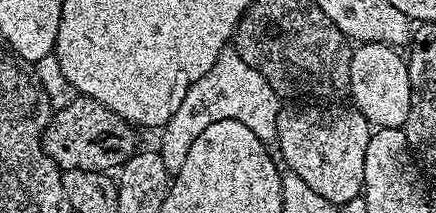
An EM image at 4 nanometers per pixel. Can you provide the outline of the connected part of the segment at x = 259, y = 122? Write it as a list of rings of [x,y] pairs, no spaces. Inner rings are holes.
[[[226,49],[219,53],[215,65],[211,65],[211,69],[203,77],[199,77],[199,81],[195,81],[191,89],[187,89],[183,105],[175,109],[171,121],[167,121],[160,132],[159,150],[163,165],[167,165],[170,176],[177,175],[187,162],[187,152],[191,150],[195,137],[199,137],[199,133],[203,133],[207,125],[215,125],[215,121],[243,121],[243,125],[247,125],[247,129],[251,129],[251,133],[255,133],[259,141],[266,145],[276,144],[282,106],[282,100],[275,89],[267,85],[267,77],[251,69],[251,65],[247,65],[247,61],[243,61],[237,51]]]

